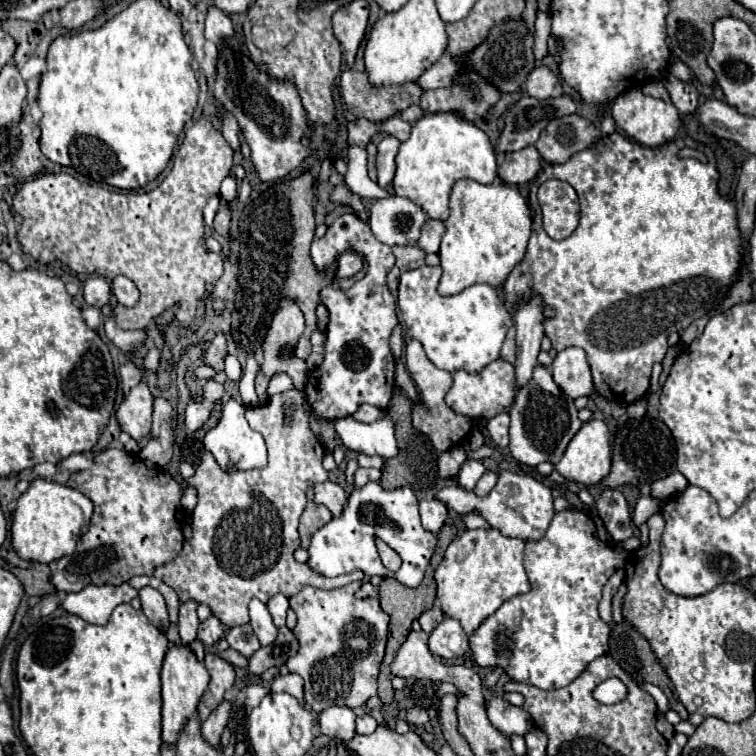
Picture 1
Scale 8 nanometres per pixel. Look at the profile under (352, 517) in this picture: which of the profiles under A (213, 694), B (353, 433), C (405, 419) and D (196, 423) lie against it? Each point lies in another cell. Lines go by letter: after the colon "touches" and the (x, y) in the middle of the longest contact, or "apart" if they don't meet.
A: apart
B: apart
C: touches (397, 487)
D: apart

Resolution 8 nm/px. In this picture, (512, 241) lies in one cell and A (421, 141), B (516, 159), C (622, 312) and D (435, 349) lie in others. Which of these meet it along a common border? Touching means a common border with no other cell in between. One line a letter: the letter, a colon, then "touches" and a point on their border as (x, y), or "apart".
A: touches (453, 185)
B: touches (508, 184)
C: touches (528, 240)
D: touches (463, 289)

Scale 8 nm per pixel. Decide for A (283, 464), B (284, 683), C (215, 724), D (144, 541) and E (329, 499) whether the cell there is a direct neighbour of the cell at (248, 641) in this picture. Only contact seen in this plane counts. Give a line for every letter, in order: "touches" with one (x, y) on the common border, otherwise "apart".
A: touches (237, 625)
B: apart
C: apart
D: apart
E: apart

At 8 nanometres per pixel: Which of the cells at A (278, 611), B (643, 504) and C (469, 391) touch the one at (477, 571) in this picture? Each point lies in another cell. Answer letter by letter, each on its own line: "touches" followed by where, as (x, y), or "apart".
A: apart
B: apart
C: apart

